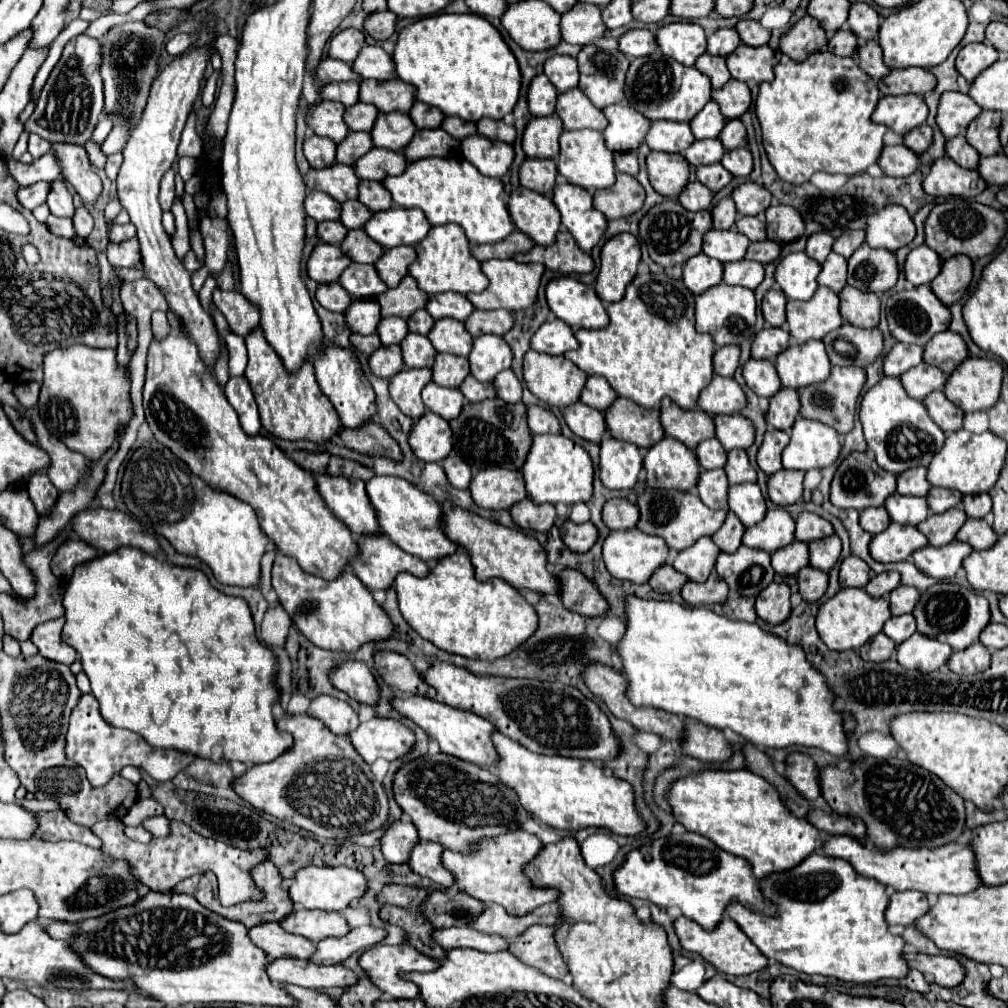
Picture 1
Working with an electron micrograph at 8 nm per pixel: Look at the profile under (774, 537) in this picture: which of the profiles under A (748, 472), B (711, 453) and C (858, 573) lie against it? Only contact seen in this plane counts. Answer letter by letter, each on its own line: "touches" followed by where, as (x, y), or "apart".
A: apart
B: apart
C: apart

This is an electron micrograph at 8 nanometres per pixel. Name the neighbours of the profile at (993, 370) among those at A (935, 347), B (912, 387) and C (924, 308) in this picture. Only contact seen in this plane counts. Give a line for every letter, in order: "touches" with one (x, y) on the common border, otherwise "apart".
A: touches (958, 365)
B: touches (945, 382)
C: apart

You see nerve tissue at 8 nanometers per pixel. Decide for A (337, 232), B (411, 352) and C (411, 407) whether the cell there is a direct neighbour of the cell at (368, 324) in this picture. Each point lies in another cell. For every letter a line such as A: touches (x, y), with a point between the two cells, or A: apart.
A: apart
B: apart
C: apart

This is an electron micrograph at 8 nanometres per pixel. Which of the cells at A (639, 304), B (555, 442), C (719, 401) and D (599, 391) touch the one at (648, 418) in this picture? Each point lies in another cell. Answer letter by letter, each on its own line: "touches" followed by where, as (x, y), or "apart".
A: touches (638, 403)
B: apart
C: apart
D: touches (610, 404)

